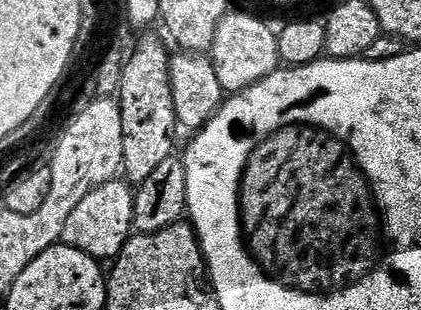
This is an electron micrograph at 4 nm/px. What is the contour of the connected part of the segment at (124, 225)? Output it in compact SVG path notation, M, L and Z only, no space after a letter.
M122 178L96 186L96 190L87 194L80 206L72 210L68 222L64 222L61 243L93 256L99 262L113 261L134 232L134 193L135 189Z

